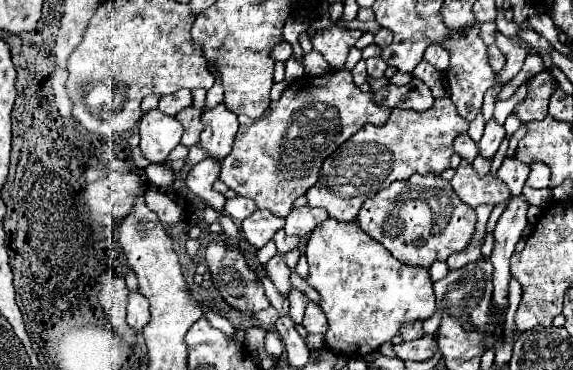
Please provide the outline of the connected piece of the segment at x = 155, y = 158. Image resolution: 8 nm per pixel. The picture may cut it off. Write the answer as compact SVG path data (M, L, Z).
M159 109L147 111L139 121L139 133L141 133L141 151L151 163L163 163L171 149L175 149L181 141L183 127L181 123L161 113Z

